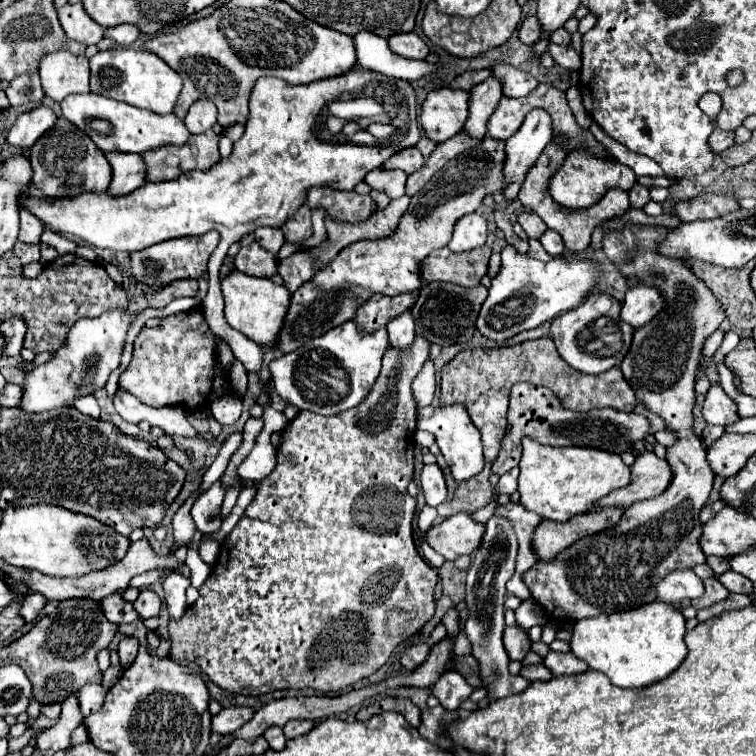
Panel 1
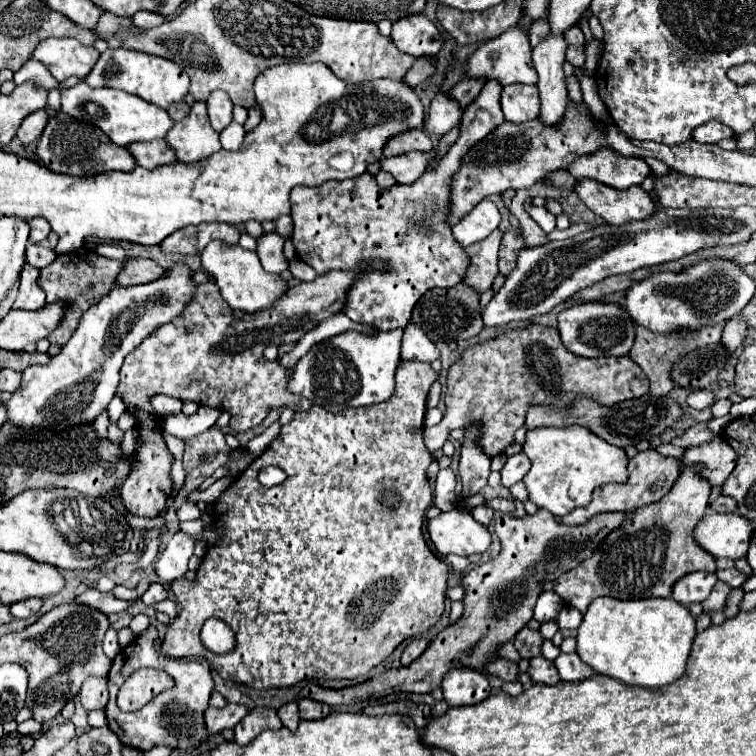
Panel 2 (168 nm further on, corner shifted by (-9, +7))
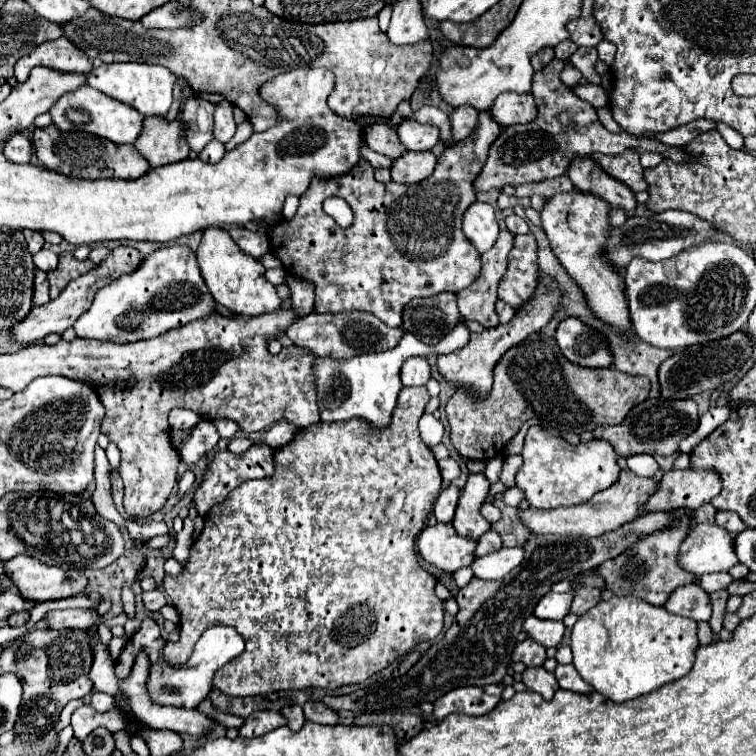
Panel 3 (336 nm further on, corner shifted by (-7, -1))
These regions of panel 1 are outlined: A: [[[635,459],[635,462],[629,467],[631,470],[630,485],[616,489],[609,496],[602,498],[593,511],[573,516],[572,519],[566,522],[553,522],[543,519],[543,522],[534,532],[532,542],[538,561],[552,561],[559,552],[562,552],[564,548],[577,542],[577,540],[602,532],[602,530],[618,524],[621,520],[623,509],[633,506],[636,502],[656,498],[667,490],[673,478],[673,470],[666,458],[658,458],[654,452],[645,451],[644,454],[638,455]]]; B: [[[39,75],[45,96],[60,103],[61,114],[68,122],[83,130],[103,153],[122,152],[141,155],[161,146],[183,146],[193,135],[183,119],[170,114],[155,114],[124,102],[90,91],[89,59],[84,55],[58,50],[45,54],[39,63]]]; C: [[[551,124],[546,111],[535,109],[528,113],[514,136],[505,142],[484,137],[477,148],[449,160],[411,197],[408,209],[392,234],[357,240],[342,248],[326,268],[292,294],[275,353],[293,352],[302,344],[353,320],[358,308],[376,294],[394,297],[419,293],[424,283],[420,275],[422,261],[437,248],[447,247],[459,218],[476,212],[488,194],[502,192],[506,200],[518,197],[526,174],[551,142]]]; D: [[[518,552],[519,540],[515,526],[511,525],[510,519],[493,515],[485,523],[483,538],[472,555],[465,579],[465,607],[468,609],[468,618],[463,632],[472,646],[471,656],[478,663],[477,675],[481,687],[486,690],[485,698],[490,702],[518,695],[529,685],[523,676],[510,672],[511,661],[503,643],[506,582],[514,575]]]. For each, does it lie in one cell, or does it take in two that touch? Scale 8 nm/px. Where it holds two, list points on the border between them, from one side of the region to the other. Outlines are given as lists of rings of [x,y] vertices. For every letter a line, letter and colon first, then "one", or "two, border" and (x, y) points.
A: two, border (595, 509), (607, 506), (615, 506), (622, 509)
B: two, border (91, 91), (70, 94), (61, 103)
C: two, border (505, 142), (502, 167), (504, 184), (501, 191)
D: one

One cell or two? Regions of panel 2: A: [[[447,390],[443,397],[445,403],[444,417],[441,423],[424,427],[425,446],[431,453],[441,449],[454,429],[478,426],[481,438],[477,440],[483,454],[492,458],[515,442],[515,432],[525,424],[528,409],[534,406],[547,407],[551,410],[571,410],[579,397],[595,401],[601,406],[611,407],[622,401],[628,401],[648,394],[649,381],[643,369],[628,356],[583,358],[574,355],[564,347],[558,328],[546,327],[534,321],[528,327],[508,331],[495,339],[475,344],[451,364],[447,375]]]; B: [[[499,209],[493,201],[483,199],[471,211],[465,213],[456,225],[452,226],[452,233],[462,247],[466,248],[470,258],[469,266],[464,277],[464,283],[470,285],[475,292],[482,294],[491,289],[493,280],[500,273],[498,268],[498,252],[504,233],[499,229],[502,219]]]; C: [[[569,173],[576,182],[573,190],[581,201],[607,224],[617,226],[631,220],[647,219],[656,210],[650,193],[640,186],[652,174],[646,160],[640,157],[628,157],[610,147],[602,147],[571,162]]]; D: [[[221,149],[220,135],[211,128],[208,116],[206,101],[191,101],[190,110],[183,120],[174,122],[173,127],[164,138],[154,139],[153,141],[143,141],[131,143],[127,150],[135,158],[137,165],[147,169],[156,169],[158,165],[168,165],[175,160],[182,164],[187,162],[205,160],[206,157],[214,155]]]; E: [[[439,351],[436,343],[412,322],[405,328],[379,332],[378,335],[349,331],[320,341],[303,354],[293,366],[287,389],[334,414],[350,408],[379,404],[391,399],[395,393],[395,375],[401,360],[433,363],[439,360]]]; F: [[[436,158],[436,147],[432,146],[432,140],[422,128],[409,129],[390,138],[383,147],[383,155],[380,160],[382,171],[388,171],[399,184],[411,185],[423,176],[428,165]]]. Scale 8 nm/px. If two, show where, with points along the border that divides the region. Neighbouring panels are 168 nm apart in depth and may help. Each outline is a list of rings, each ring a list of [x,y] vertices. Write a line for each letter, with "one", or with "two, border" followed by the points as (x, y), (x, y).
A: one
B: two, border (498, 228), (495, 228), (486, 237), (465, 247)
C: two, border (575, 181), (587, 177), (619, 189), (627, 189), (632, 185), (639, 186)
D: two, border (163, 138), (175, 152), (176, 159)
E: two, border (404, 328), (399, 352), (401, 359)
F: two, border (434, 147), (426, 151), (410, 150), (396, 156), (382, 157)

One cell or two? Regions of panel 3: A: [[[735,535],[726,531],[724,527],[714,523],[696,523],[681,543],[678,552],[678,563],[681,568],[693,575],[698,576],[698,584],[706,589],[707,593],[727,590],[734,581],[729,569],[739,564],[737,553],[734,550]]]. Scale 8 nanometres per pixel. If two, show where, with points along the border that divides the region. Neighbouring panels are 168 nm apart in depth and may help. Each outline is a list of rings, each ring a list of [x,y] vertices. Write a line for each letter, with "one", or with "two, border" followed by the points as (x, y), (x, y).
A: two, border (727, 572), (716, 571), (698, 576)

